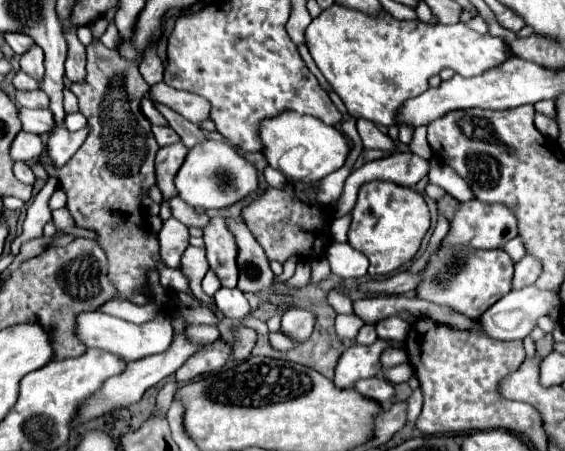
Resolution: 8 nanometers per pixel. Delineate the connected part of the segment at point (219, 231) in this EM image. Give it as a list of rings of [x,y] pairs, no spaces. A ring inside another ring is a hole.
[[[214,217],[208,223],[208,227],[204,229],[204,243],[210,269],[218,275],[224,287],[236,287],[238,281],[236,237],[232,237],[232,231],[228,229],[224,217]]]

